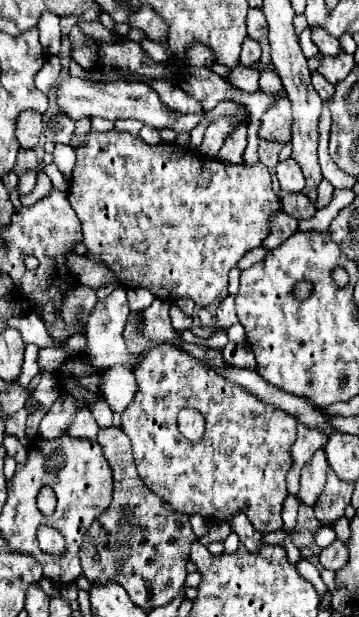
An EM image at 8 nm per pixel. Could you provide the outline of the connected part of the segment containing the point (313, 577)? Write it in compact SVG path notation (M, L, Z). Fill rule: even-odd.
M300 560L298 564L296 564L296 568L298 568L298 572L306 578L306 580L310 580L312 584L314 584L314 588L322 594L322 592L326 592L328 588L324 586L324 582L322 582L322 578L320 578L320 572L318 572L318 568L316 566L312 566L308 560Z

